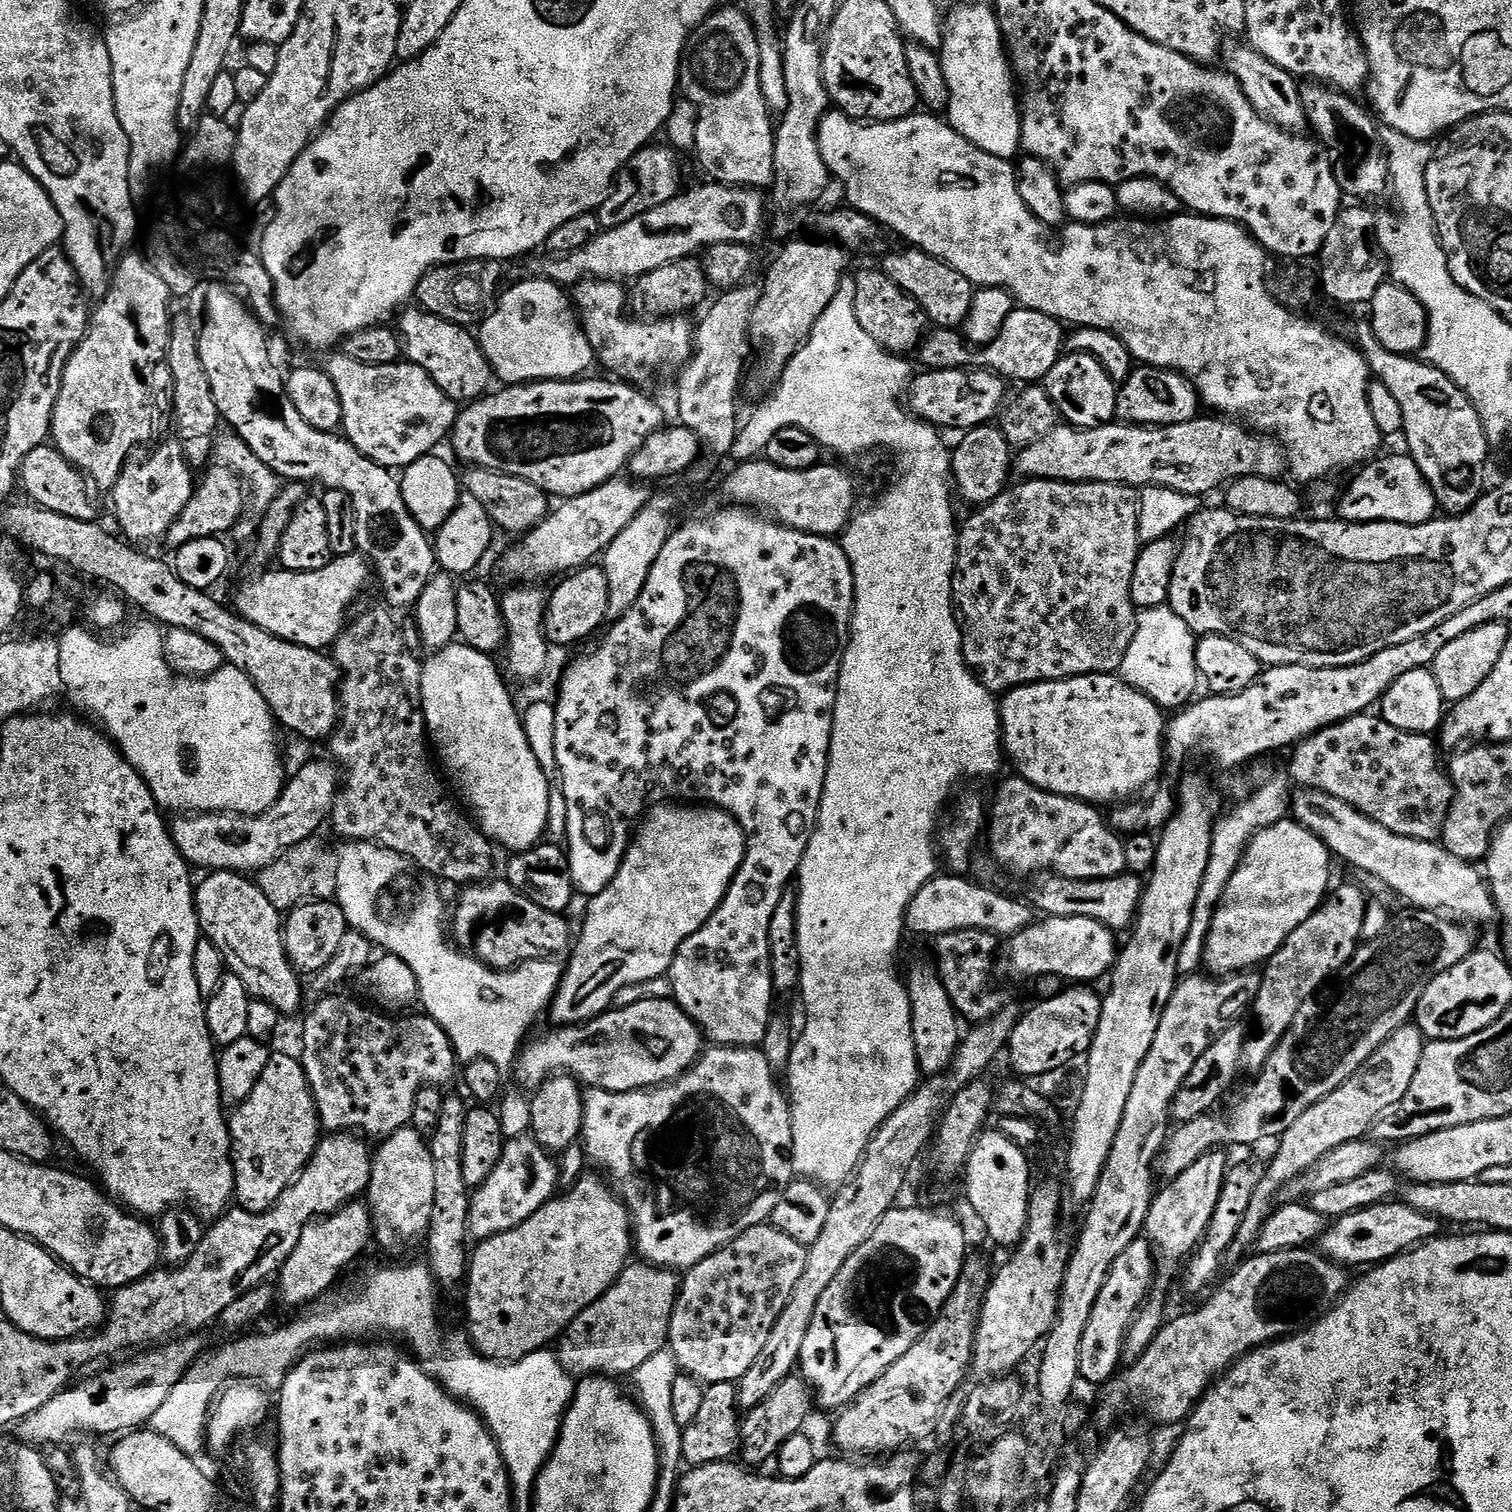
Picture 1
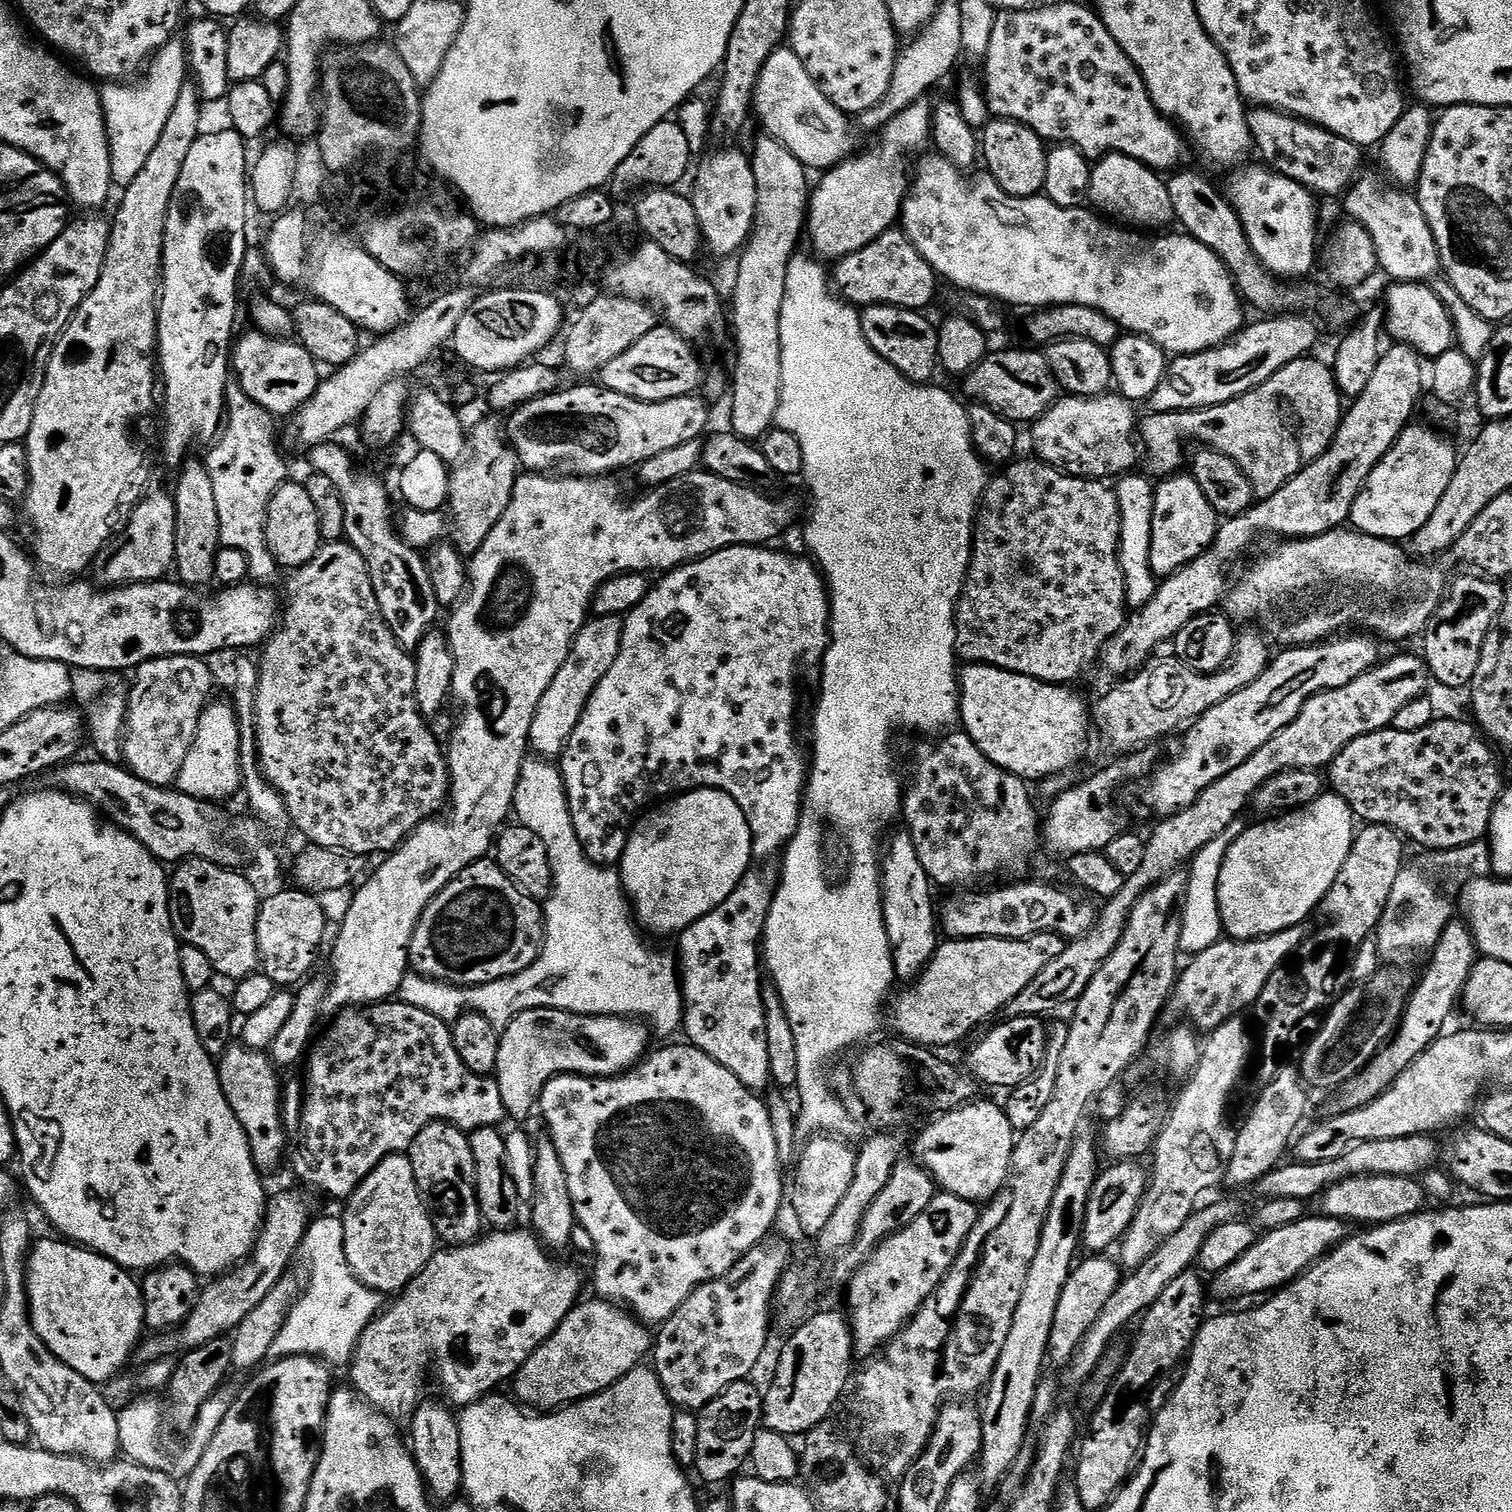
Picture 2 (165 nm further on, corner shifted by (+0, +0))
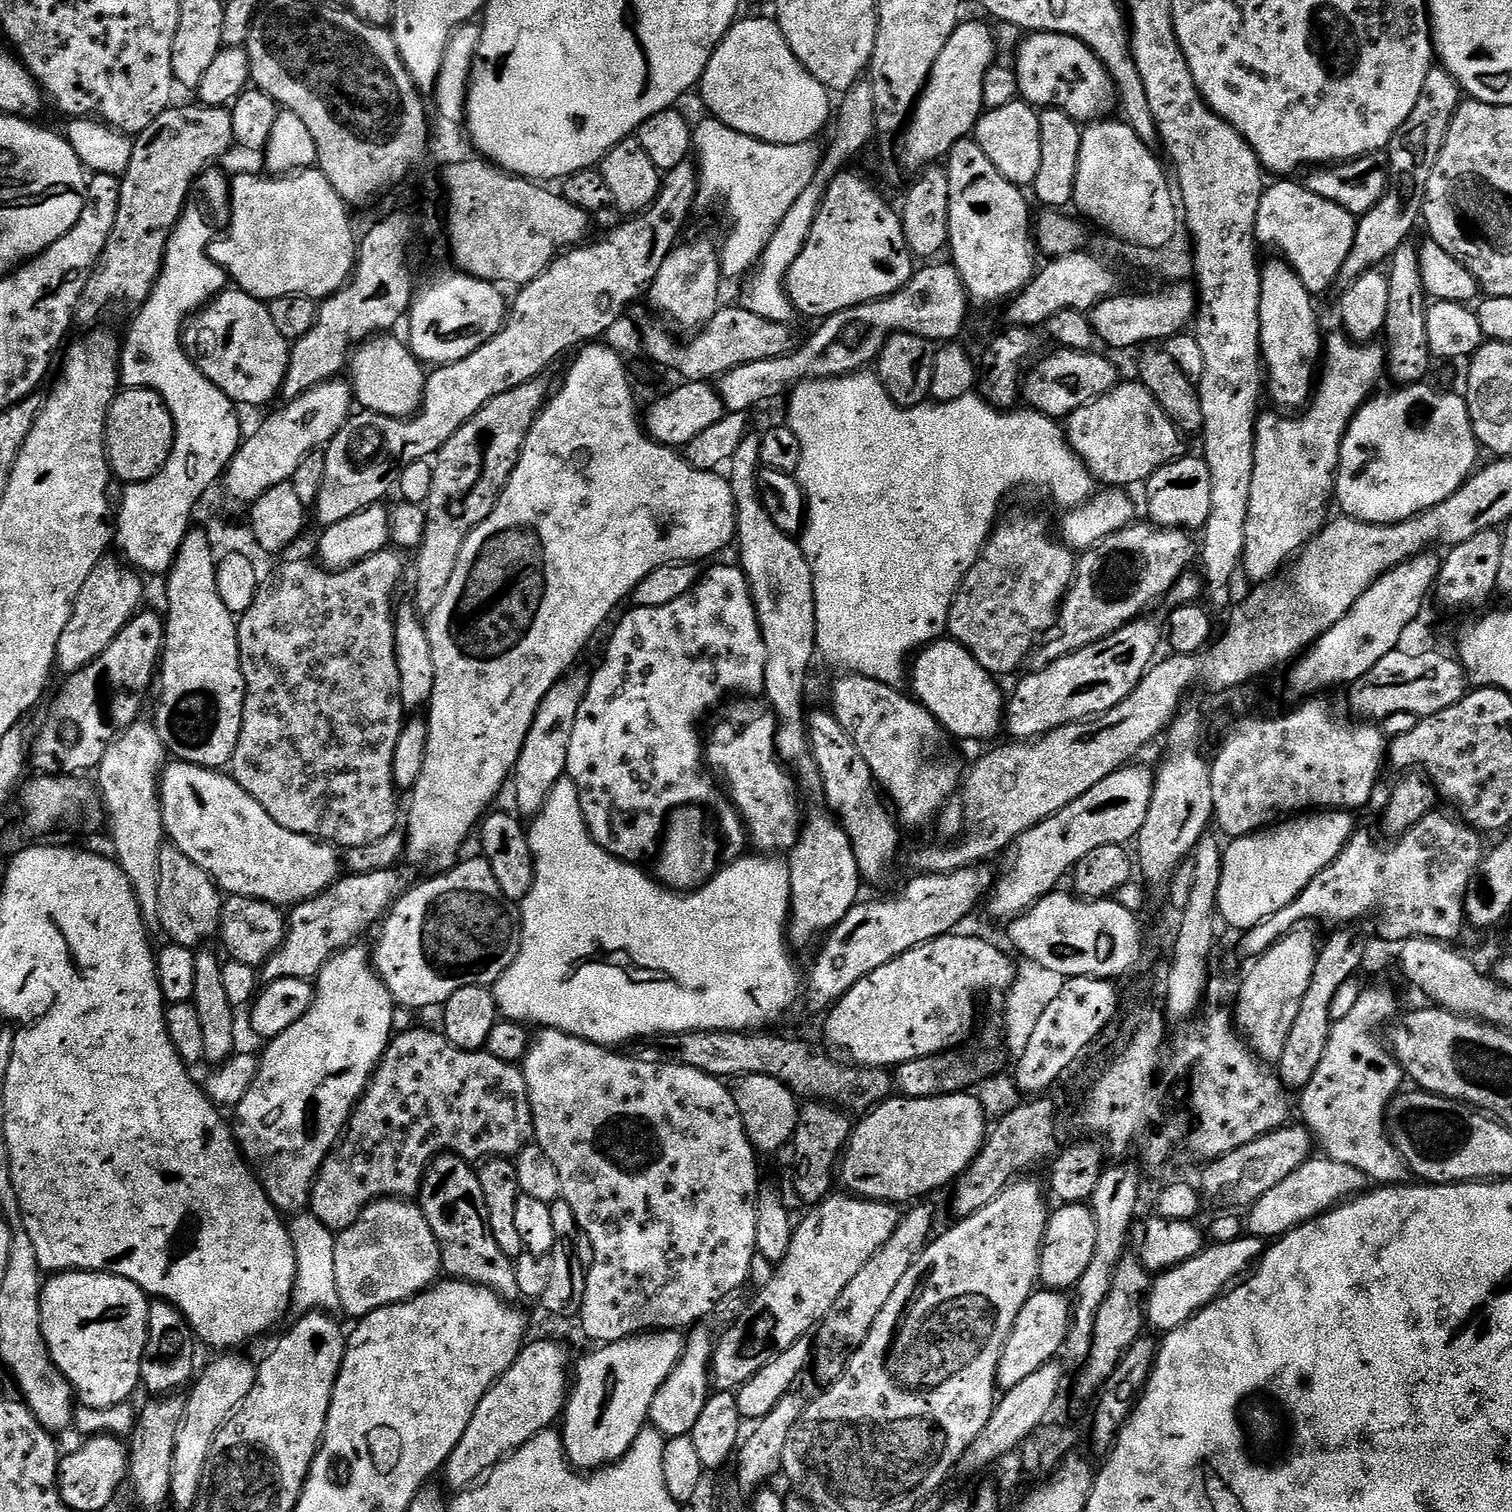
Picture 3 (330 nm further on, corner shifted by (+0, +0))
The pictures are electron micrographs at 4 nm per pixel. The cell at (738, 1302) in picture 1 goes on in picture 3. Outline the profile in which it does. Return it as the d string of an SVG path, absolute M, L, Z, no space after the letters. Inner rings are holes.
M704 1326L693 1327L684 1336L684 1349L674 1370L670 1370L670 1378L666 1378L662 1386L658 1386L658 1394L654 1394L654 1402L650 1402L648 1424L658 1429L669 1440L679 1436L691 1436L699 1415L706 1407L710 1395L713 1347L714 1336L711 1336Z

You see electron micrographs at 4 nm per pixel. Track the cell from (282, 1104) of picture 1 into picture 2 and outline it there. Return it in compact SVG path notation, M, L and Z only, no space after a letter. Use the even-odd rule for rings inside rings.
M243 1042L229 1044L218 1060L222 1094L230 1102L230 1110L242 1122L246 1138L250 1142L250 1154L261 1173L269 1174L280 1164L284 1156L284 1113L282 1111L282 1083L276 1075L278 1069L272 1063L271 1055L259 1048L250 1048Z

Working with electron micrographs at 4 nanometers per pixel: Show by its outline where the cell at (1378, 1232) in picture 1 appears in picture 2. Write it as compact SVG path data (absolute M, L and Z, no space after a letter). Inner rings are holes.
M1305 1214L1291 1226L1282 1226L1279 1230L1263 1233L1254 1246L1250 1246L1250 1250L1246 1250L1246 1254L1238 1258L1238 1262L1233 1262L1226 1266L1226 1270L1217 1272L1211 1277L1211 1295L1213 1292L1220 1300L1236 1300L1239 1296L1263 1297L1265 1294L1275 1293L1291 1284L1323 1256L1348 1239L1350 1228L1345 1221L1323 1214L1315 1215Z

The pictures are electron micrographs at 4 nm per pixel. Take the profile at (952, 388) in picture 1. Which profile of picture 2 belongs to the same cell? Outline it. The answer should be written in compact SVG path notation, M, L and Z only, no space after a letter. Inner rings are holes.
M1027 347L1008 348L1005 352L993 351L985 356L978 367L963 377L964 392L969 396L969 401L993 408L999 416L1013 422L1035 422L1050 405L1055 404L1062 395L1062 389L1052 363L1043 351Z

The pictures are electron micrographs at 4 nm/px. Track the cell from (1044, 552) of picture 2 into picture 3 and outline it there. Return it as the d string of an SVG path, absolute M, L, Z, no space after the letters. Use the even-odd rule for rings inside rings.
M1040 516L1001 519L984 543L980 557L960 584L948 615L947 635L967 650L987 672L997 678L1008 676L1026 664L1026 657L1045 634L1053 631L1060 605L1076 576L1077 553L1059 539L1048 537L1048 524Z

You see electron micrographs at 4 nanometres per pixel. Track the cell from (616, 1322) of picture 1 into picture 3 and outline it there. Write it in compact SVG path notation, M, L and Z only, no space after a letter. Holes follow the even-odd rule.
M552 1340L525 1343L514 1366L494 1382L494 1386L478 1402L466 1434L454 1446L450 1458L443 1466L442 1476L455 1490L467 1490L489 1470L496 1467L505 1456L512 1455L539 1432L551 1429L561 1419L570 1391L570 1360L568 1352Z

